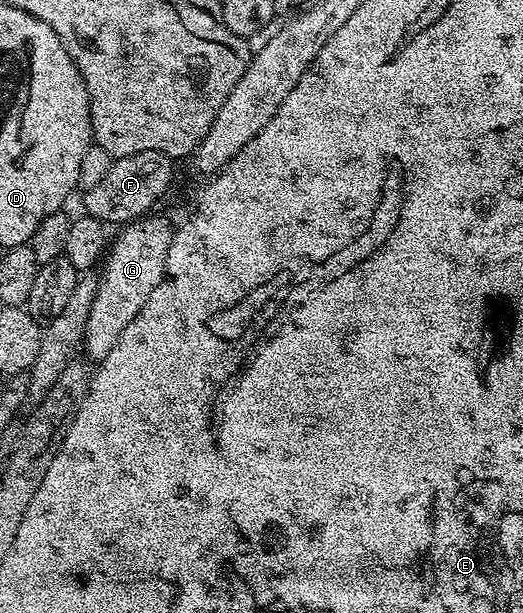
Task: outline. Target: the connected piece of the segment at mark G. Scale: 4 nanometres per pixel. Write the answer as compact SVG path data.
M158 214L144 215L141 219L125 224L119 230L122 232L115 239L113 236L109 244L108 254L100 267L98 292L92 301L84 340L84 351L94 361L101 361L112 349L112 345L120 341L120 333L128 329L132 317L136 317L140 309L144 309L144 301L152 297L152 289L156 289L156 285L160 285L166 276L168 245L172 245L176 227Z

